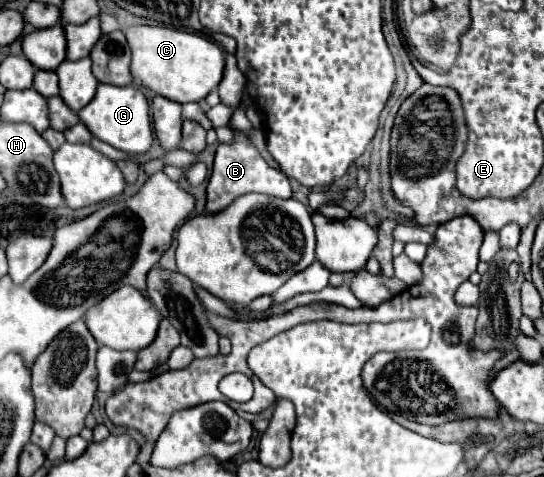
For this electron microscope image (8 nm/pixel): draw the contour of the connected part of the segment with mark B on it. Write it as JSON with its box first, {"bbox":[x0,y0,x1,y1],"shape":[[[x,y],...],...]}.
{"bbox":[207,110,293,212],"shape":[[[243,110],[235,112],[235,116],[231,118],[229,128],[235,134],[235,140],[231,144],[219,144],[217,154],[215,154],[215,164],[213,164],[213,172],[209,178],[209,186],[207,186],[207,212],[221,212],[225,210],[235,198],[249,194],[249,192],[259,192],[259,194],[267,194],[267,196],[275,196],[275,198],[291,198],[293,190],[291,184],[287,180],[287,176],[283,176],[279,170],[271,168],[263,156],[259,154],[259,150],[253,146],[251,142],[251,130],[253,124],[249,122],[249,118],[245,116]]]}

